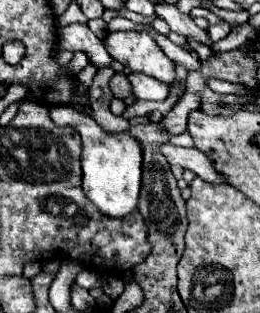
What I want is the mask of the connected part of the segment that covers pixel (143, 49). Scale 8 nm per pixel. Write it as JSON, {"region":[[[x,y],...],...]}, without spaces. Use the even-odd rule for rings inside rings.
{"region":[[[143,30],[109,32],[103,40],[105,50],[117,62],[133,72],[143,72],[163,84],[173,84],[175,64],[163,54],[157,42]]]}

